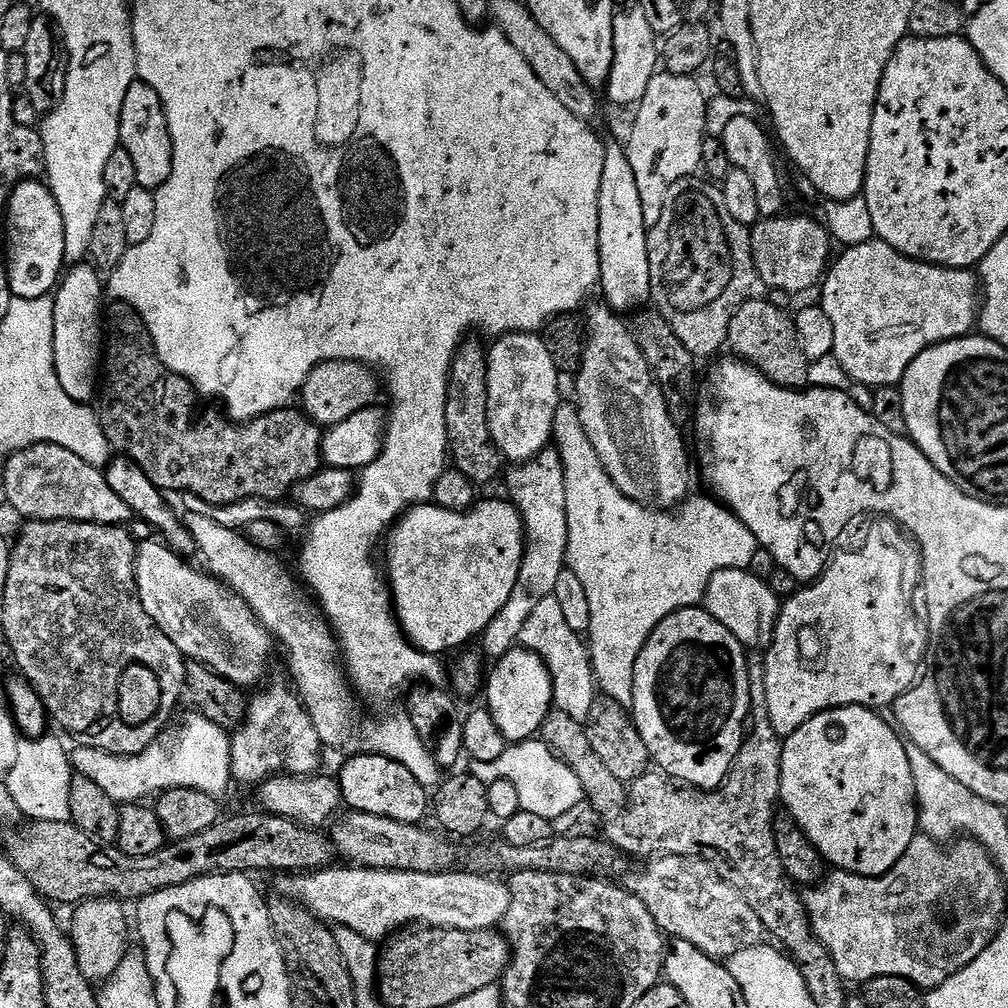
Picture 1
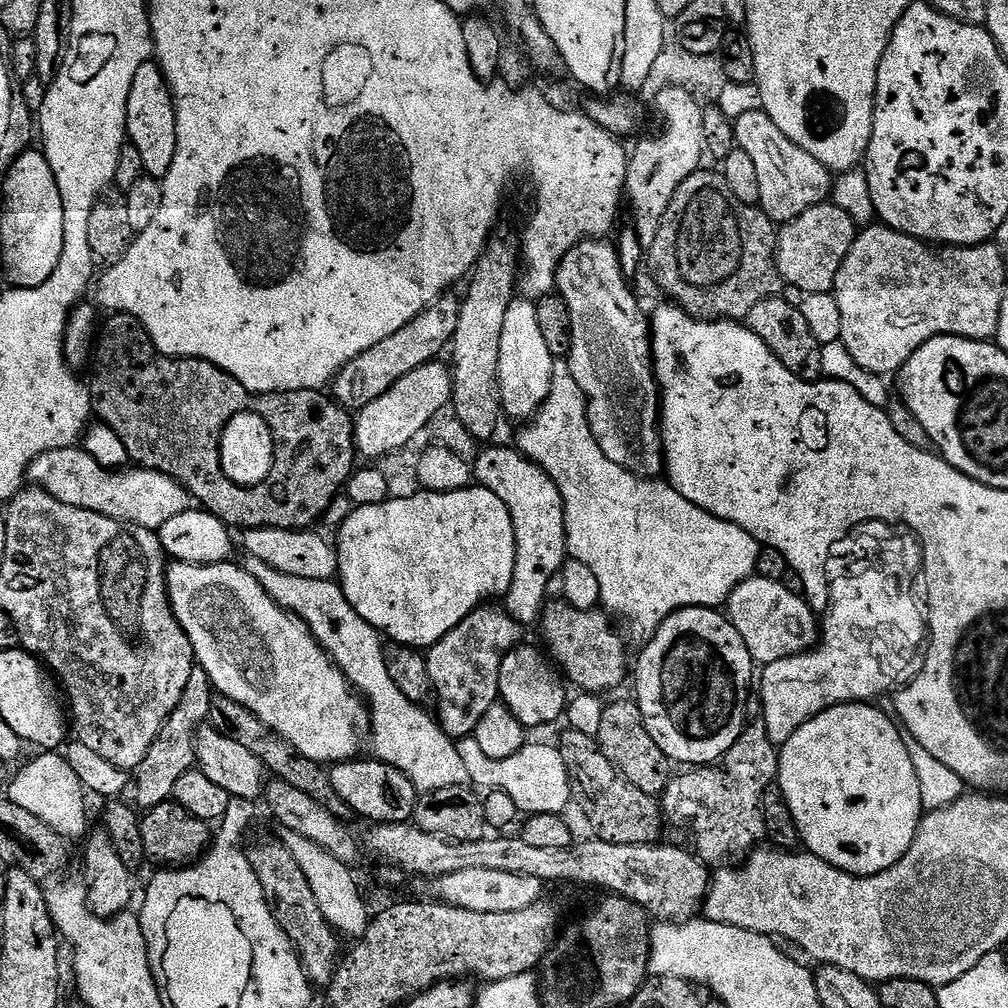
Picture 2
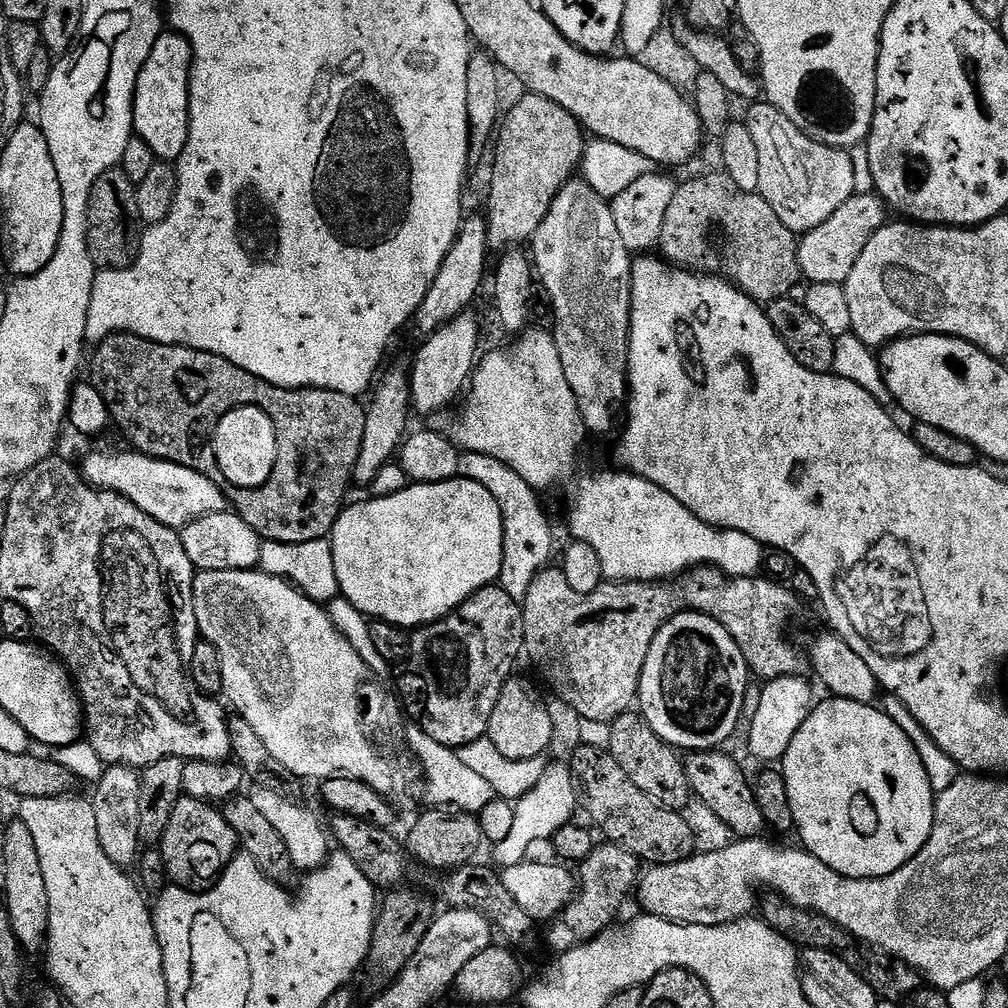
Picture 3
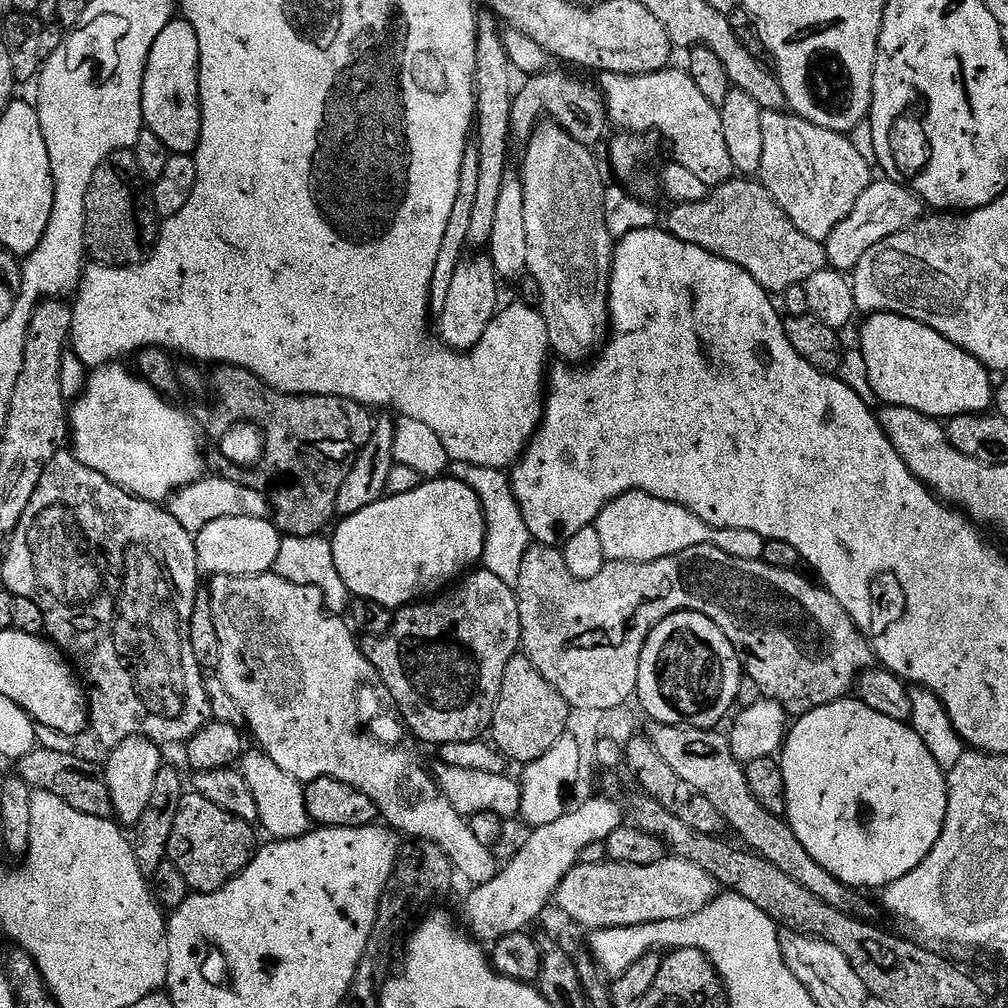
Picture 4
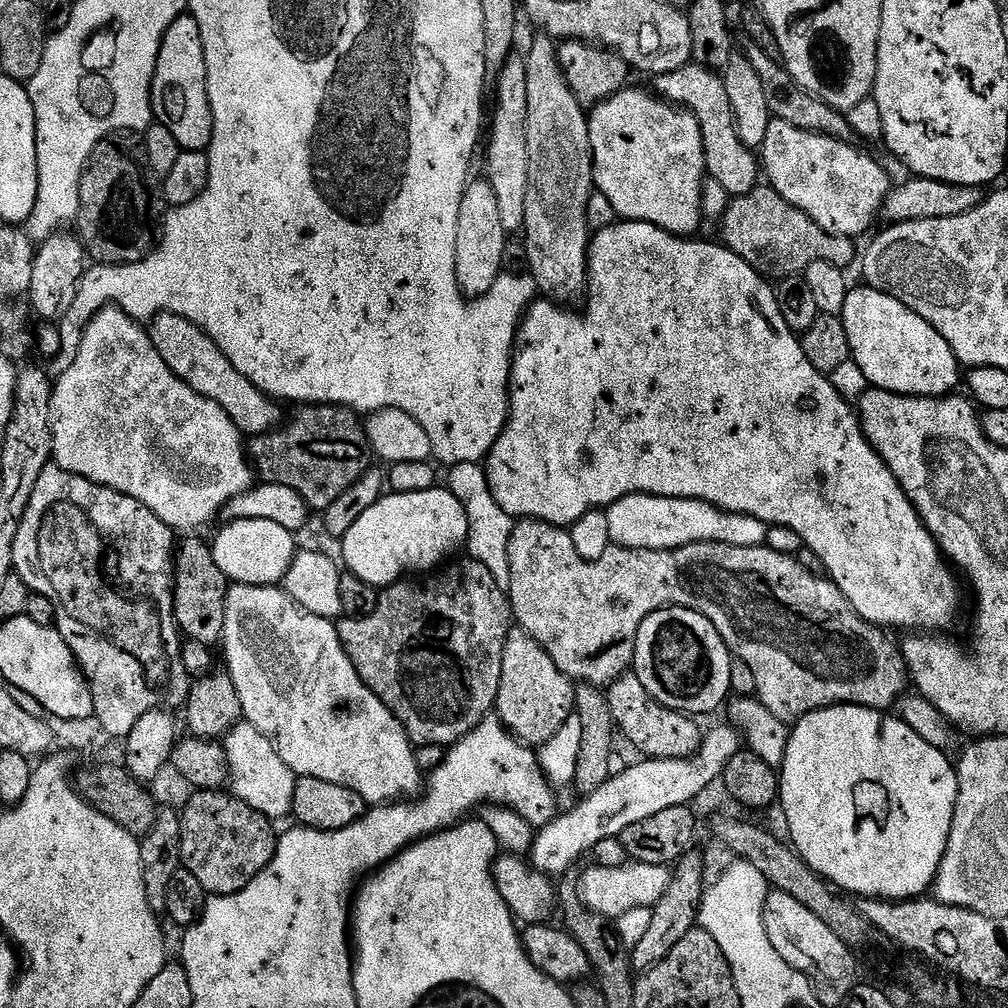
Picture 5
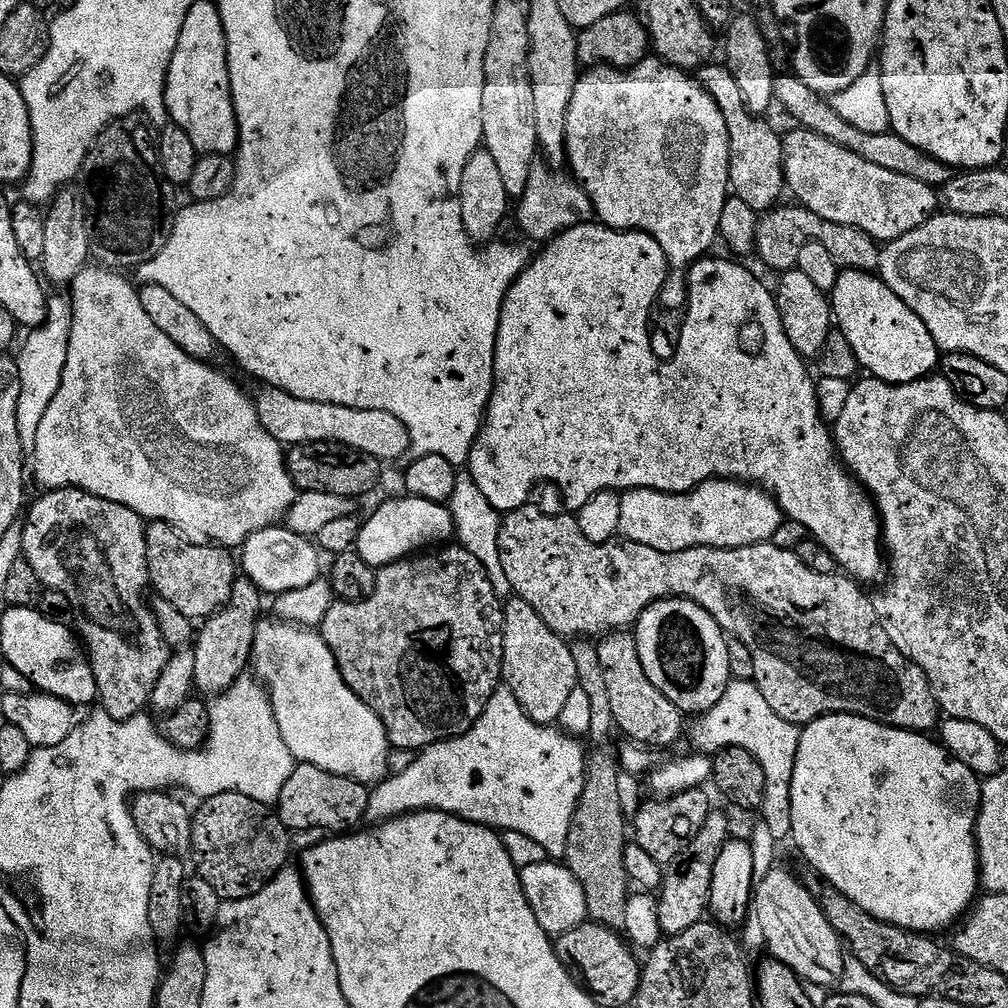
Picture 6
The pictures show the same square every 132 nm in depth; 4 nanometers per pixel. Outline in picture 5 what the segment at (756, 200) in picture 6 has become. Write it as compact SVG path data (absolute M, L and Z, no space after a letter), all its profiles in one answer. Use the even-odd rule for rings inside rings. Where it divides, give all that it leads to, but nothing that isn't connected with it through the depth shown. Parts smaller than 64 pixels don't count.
M695 62L682 66L682 70L674 70L665 76L655 77L654 87L655 95L663 98L669 104L685 109L696 116L701 126L702 138L705 140L705 166L707 175L714 182L718 182L718 186L722 186L727 190L729 197L746 196L756 189L758 181L762 176L762 164L758 159L757 153L751 148L747 148L738 138L738 130L736 129L736 119L732 117L730 110L730 97L726 95L726 86L724 85L723 75L719 71L702 67L701 64Z

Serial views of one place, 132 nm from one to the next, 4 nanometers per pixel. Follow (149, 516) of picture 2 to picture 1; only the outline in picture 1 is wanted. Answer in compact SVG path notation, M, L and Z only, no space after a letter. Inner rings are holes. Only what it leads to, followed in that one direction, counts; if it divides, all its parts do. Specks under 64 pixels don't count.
M35 444L8 457L2 470L2 483L6 486L6 504L18 515L29 520L77 520L87 524L127 525L133 513L126 502L107 485L101 469L90 466L53 444Z

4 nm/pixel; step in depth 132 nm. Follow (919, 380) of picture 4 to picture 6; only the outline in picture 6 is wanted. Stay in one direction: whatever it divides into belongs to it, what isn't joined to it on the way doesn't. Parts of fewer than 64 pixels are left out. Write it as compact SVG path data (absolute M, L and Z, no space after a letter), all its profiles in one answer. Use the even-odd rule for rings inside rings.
M841 271L830 294L835 327L854 346L861 369L871 379L887 384L909 384L937 371L942 359L926 322L886 286L879 275L871 272Z

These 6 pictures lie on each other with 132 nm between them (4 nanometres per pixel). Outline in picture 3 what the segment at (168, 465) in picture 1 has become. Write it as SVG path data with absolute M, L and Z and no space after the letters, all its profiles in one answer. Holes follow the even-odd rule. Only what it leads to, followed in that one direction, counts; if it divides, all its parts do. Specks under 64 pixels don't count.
M116 332L106 337L95 345L93 352L96 353L92 356L90 382L111 409L115 427L120 427L121 434L141 456L153 456L156 460L174 462L187 468L197 467L196 439L200 436L200 412L205 412L204 424L212 430L219 417L235 408L261 408L274 424L277 461L264 485L257 488L233 487L231 507L257 532L261 541L297 544L331 537L332 527L346 507L344 495L348 492L348 484L353 483L352 471L362 450L362 434L366 434L365 405L357 397L325 388L279 388L250 374L250 370L242 370L242 366L234 366L234 362L218 354L199 352L177 344L155 344L129 332Z

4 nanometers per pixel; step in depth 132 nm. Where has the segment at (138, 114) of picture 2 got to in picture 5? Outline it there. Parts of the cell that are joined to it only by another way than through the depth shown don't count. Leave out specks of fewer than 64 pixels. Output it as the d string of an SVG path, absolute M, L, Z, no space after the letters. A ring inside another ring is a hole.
M191 14L178 17L164 35L158 54L158 66L152 83L152 114L155 123L166 126L185 152L207 152L212 144L214 118L210 110L210 94L206 90L206 50L202 46L202 30Z

